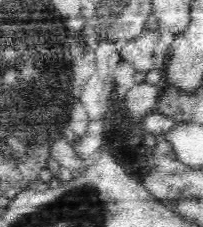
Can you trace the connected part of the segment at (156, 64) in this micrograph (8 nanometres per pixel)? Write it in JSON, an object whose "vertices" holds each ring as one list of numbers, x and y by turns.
{"vertices":[[159,29,155,32,146,30,143,34,139,35,138,39,125,44,120,53,122,60,133,65,135,72,149,72,151,70,161,70,165,63,168,63,170,59,170,46,161,41]]}

